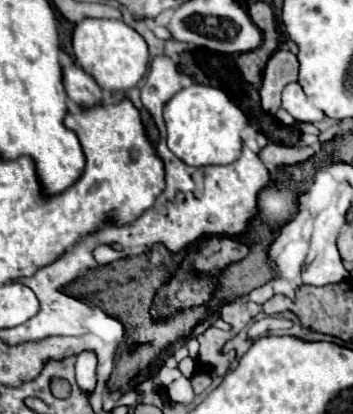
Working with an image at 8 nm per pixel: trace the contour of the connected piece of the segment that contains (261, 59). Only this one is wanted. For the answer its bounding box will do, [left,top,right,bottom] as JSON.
[237,22,277,84]

